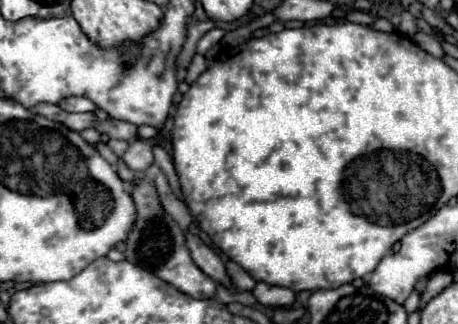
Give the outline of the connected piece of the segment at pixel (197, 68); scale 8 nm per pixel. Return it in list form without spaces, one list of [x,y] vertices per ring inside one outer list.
[[[196,54],[188,66],[188,74],[186,74],[186,80],[196,80],[204,70],[206,70],[206,58],[202,54]]]

